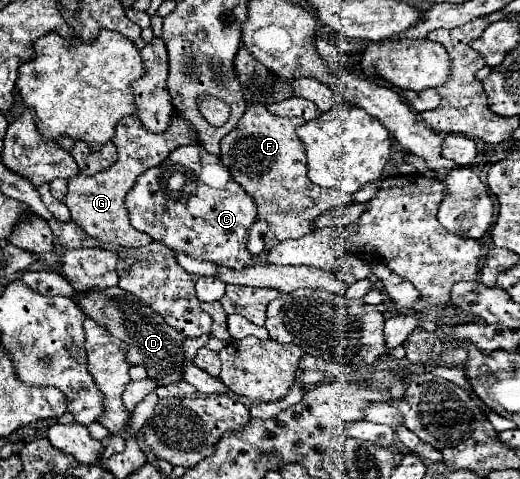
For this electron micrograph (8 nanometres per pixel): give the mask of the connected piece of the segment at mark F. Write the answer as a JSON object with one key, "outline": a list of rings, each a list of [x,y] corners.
{"outline":[[[264,105],[246,107],[238,125],[224,135],[220,143],[220,159],[228,167],[232,179],[242,185],[258,203],[258,219],[272,225],[278,241],[296,239],[308,233],[308,223],[332,207],[346,207],[352,195],[322,189],[308,179],[304,143],[296,135],[296,127],[304,123],[302,117],[270,115]]]}

